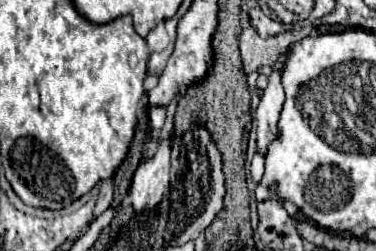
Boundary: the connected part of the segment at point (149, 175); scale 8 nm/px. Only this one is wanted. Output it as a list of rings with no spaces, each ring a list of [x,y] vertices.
[[[163,140],[151,158],[145,158],[135,170],[129,196],[137,212],[149,210],[167,194],[171,178],[171,142]]]

